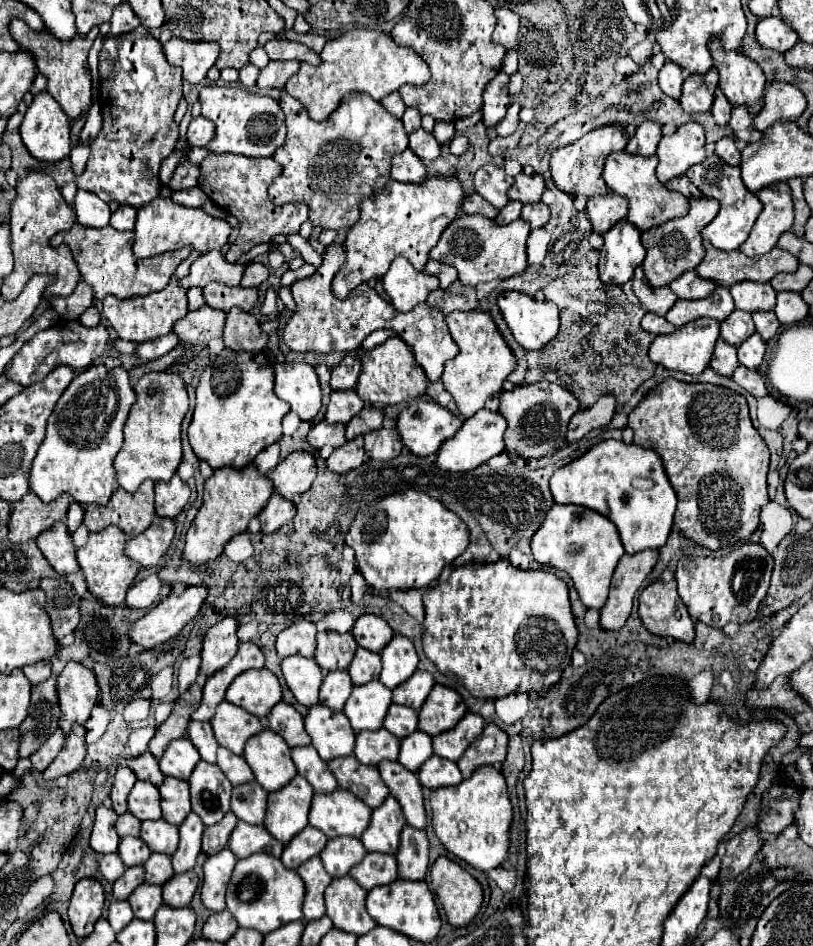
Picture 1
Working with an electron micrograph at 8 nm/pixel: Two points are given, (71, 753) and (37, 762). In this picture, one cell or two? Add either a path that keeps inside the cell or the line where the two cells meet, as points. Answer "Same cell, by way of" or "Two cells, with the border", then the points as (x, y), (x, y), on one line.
Two cells, with the border (43, 771), (46, 770), (46, 768), (54, 761), (54, 758), (56, 758), (56, 756), (62, 751), (62, 748), (66, 743), (67, 735)

